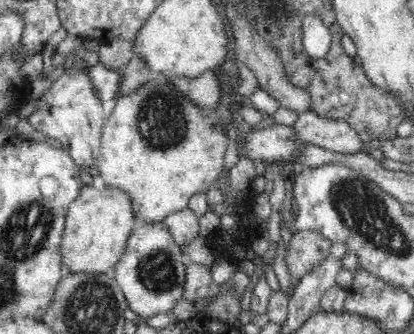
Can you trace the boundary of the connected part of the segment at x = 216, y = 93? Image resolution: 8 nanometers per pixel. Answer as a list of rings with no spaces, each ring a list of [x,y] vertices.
[[[206,71],[196,78],[190,77],[171,77],[170,83],[186,97],[198,104],[200,109],[219,110],[218,102],[222,98],[222,88],[220,79],[214,71]]]

